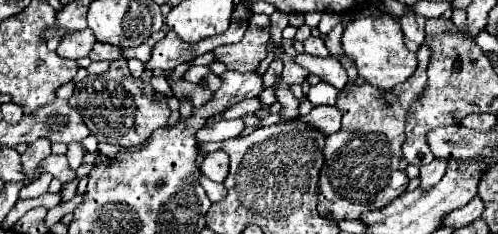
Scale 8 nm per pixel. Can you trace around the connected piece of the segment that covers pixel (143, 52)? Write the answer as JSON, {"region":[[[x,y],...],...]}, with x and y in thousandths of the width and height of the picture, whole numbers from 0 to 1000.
{"region":[[[295,175],[295,184],[279,192],[279,201],[247,209],[247,218],[243,218],[243,244],[247,244],[247,252],[279,252],[279,261],[295,269],[295,261],[303,252],[303,218],[307,218],[307,192],[311,192],[311,184],[315,184],[315,175]]]}

